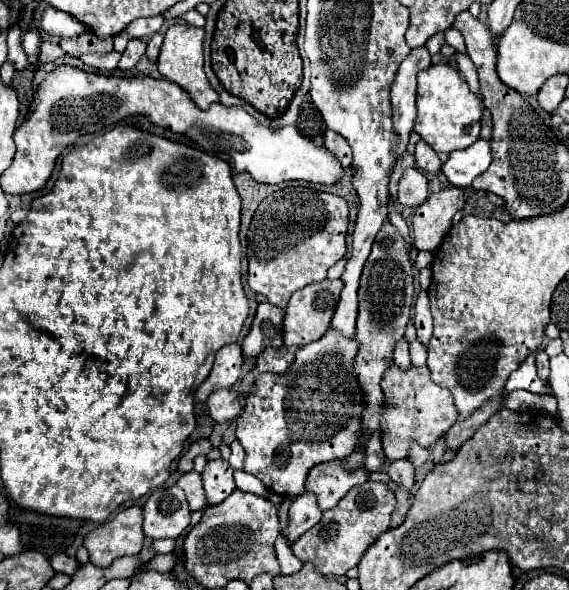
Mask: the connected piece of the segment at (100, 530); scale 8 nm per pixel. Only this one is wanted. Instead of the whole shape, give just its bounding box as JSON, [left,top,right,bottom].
[85,505,143,567]

